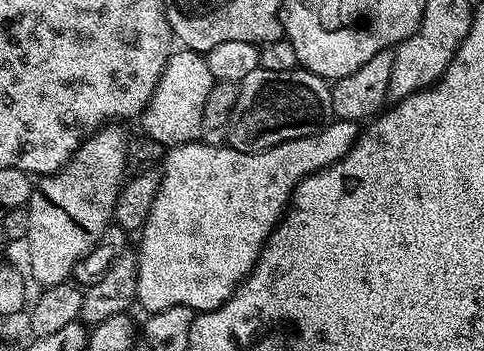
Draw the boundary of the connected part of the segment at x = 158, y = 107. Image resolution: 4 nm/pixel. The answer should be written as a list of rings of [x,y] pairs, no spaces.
[[[176,49],[167,59],[161,80],[157,80],[157,88],[142,112],[142,133],[157,140],[164,148],[200,141],[201,112],[205,112],[205,100],[212,85],[213,79],[206,57],[198,50]]]

